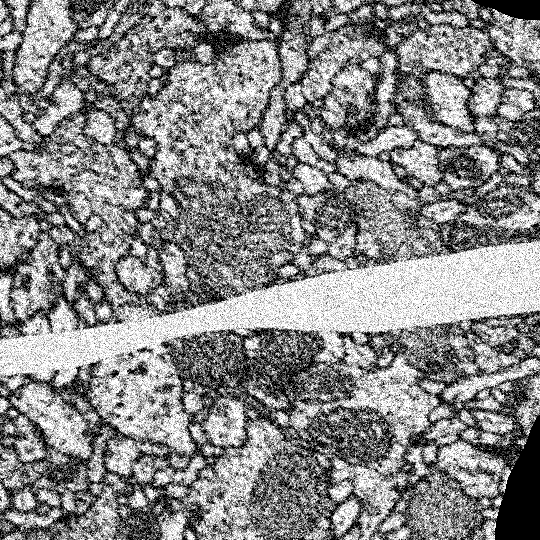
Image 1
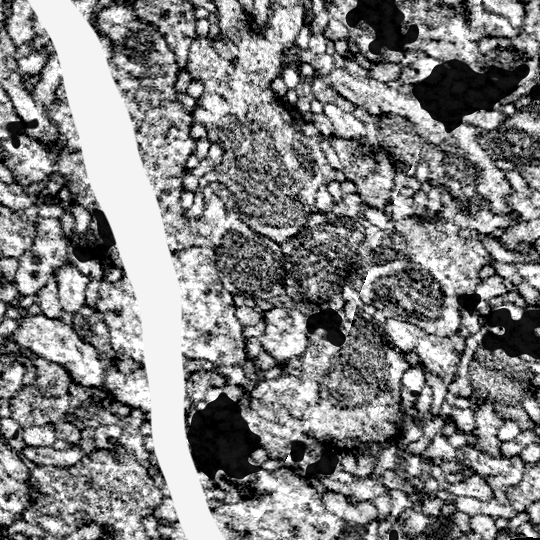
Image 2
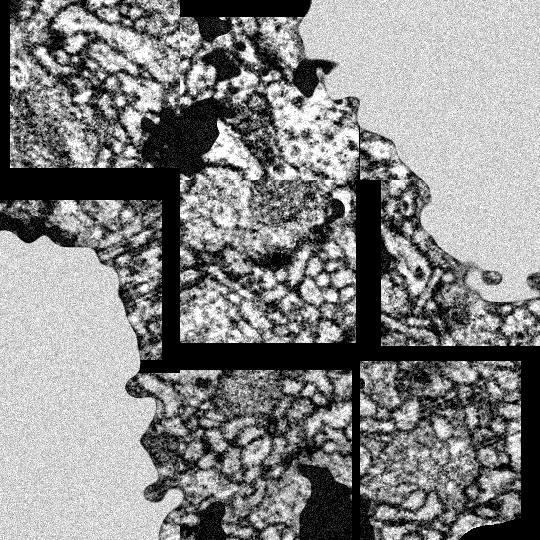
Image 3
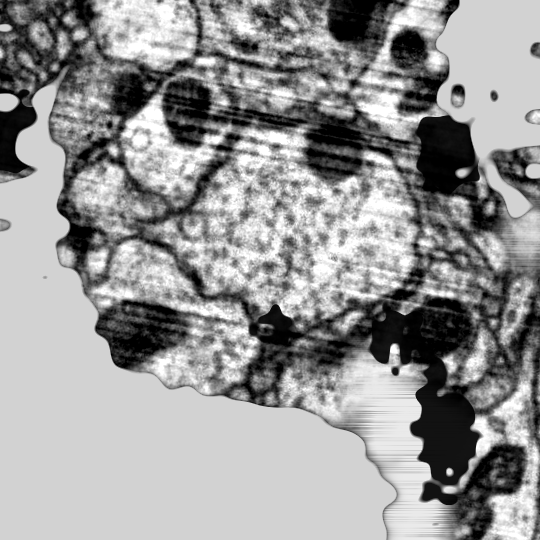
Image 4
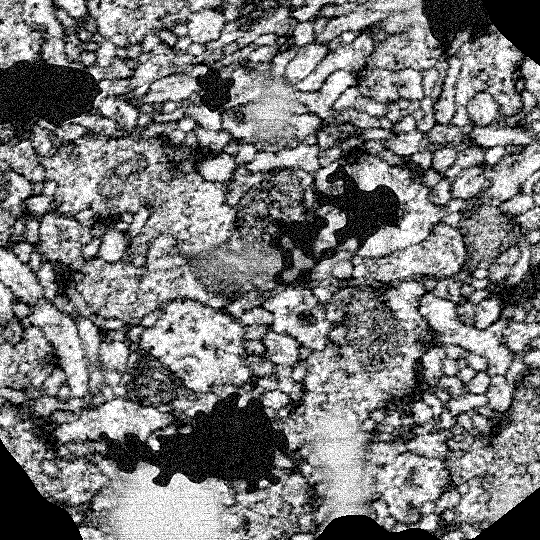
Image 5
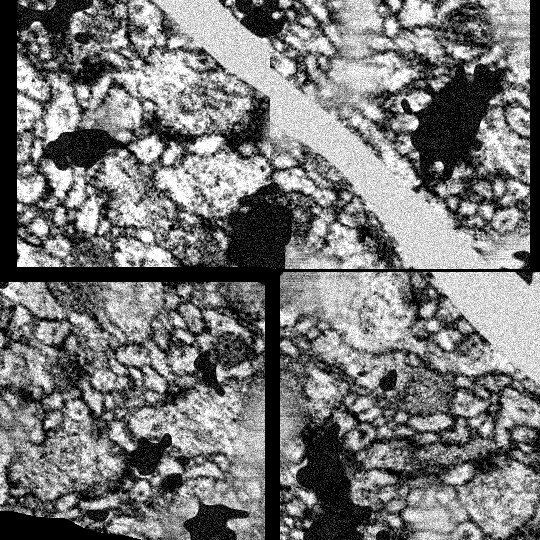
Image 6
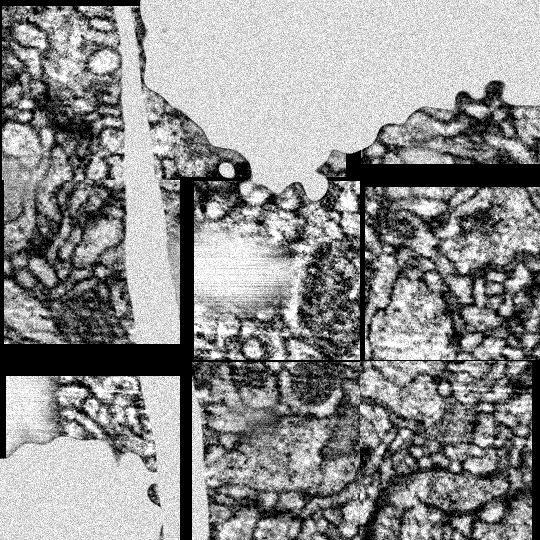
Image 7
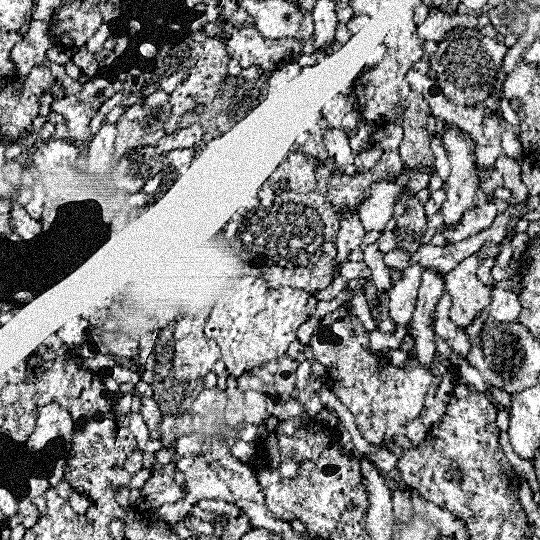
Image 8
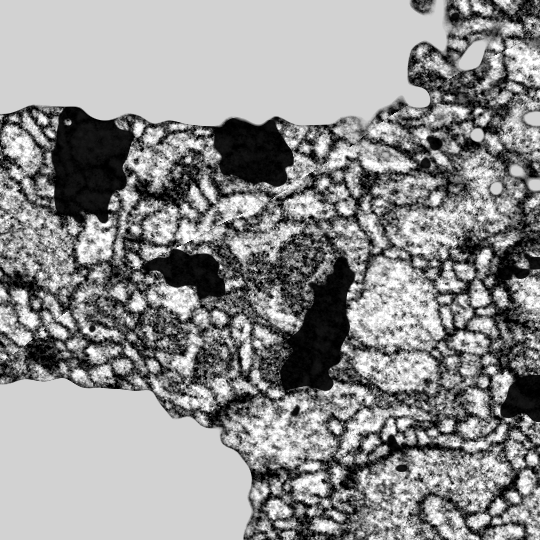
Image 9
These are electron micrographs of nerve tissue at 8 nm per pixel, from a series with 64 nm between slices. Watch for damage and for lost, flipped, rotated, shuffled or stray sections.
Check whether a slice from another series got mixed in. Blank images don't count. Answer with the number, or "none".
4

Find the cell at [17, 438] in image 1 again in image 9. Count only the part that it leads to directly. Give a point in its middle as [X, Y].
[98, 354]

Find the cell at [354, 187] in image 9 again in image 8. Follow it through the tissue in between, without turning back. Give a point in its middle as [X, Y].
[393, 260]

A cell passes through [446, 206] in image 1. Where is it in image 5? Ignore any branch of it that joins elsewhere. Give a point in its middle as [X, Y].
[308, 58]

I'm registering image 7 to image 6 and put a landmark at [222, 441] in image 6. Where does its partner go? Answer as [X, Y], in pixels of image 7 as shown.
[301, 477]

